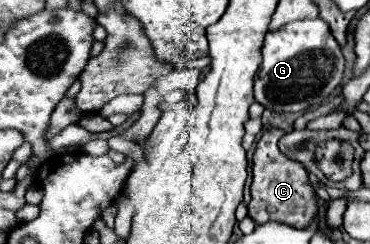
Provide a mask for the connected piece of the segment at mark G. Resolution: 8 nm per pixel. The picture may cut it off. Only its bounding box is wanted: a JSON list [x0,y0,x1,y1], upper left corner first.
[254,19,344,113]

